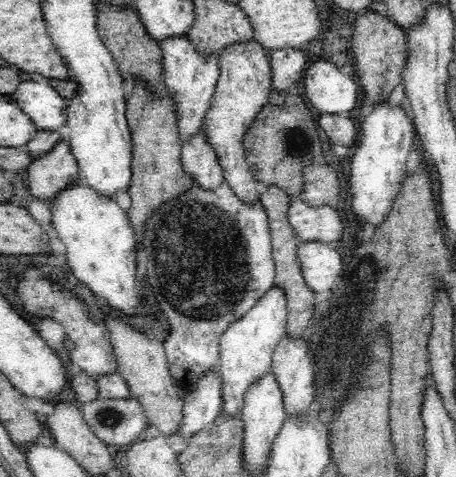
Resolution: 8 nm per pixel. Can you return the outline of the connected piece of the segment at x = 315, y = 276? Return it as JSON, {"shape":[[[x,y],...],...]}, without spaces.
{"shape":[[[300,241],[297,248],[297,257],[301,263],[301,272],[304,274],[307,285],[316,293],[329,292],[334,289],[343,270],[343,258],[335,250],[334,242]]]}

